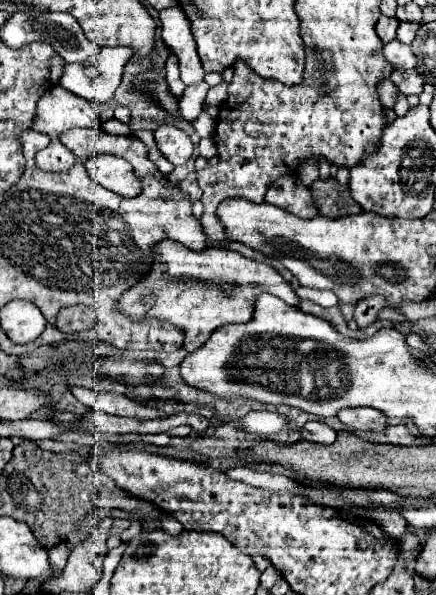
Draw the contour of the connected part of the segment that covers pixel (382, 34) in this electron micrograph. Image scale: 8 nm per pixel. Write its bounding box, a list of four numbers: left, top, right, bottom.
[376,17,400,43]

